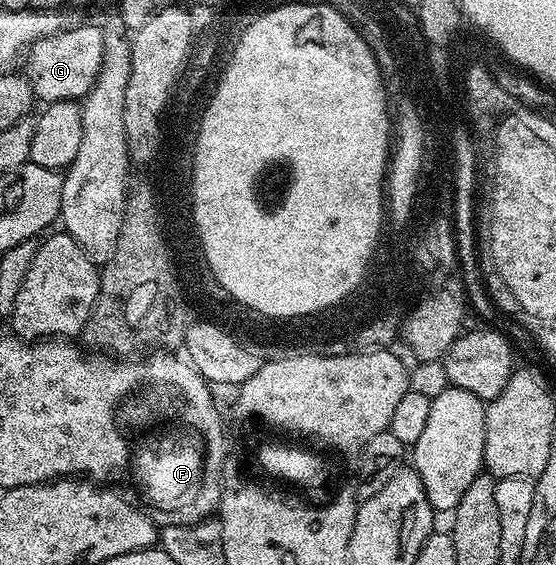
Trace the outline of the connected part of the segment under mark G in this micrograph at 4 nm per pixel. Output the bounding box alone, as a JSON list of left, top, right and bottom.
[22,24,104,105]

